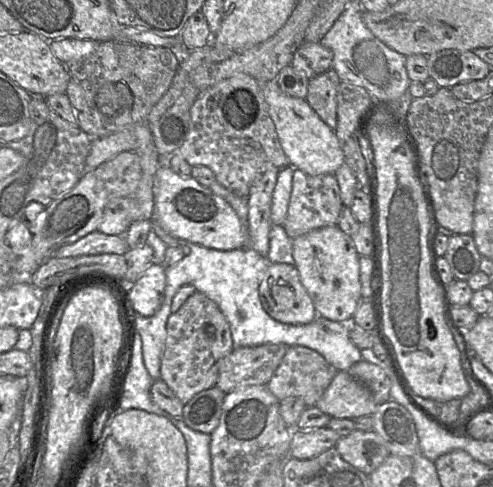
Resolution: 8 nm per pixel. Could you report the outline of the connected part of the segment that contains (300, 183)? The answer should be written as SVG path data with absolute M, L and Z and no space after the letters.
M294 169L287 216L283 223L290 239L293 240L318 228L337 226L342 208L340 188L334 174L312 176L299 169Z

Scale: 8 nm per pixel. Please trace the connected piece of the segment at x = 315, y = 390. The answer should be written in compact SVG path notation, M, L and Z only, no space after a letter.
M290 346L267 387L279 401L295 396L302 398L307 407L313 407L338 372L319 352L304 346Z

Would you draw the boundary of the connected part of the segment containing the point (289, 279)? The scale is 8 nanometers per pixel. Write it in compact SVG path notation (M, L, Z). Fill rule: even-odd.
M268 263L259 285L259 298L264 311L281 323L308 324L318 317L294 265Z

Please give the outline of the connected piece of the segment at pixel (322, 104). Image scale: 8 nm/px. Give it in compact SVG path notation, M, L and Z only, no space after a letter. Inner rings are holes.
M330 69L308 81L306 96L309 106L334 132L337 127L337 91L340 83L338 74Z

